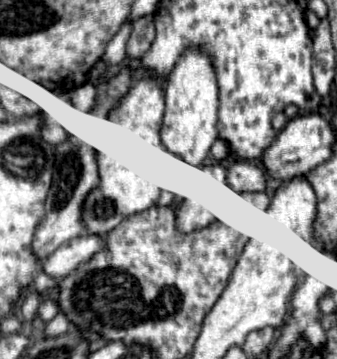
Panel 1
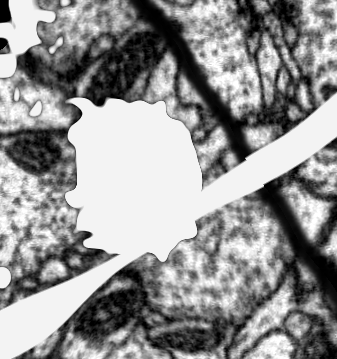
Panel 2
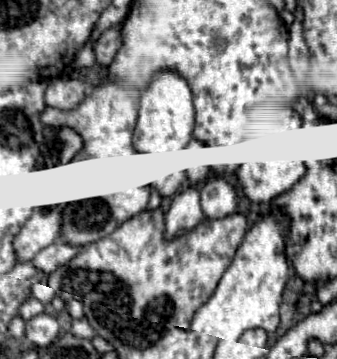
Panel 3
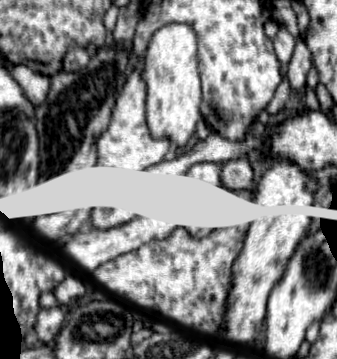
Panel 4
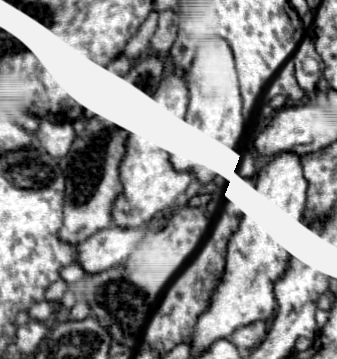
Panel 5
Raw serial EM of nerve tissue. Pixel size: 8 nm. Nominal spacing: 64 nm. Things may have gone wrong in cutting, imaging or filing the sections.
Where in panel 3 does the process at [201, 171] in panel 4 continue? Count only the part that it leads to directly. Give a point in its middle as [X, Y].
[185, 215]

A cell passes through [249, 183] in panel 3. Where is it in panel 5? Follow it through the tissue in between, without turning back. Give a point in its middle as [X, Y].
[299, 131]

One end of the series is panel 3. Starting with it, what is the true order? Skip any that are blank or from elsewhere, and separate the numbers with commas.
3, 1, 5, 4, 2

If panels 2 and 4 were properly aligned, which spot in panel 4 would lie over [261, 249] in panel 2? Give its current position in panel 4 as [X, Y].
[208, 284]

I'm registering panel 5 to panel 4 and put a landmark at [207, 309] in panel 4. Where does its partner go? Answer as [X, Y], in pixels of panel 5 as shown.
[209, 284]

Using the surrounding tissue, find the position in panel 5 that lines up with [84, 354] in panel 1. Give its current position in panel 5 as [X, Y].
[97, 356]

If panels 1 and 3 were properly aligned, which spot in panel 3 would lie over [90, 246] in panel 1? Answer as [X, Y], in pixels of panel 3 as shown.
[83, 248]

